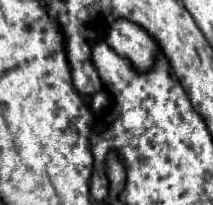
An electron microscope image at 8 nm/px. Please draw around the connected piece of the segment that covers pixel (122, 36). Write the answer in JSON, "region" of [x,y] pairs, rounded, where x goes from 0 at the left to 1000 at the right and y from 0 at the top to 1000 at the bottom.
{"region":[[[535,98],[498,166],[498,215],[573,283],[610,283],[648,341],[704,341],[723,244],[742,244],[723,185],[610,98]]]}

